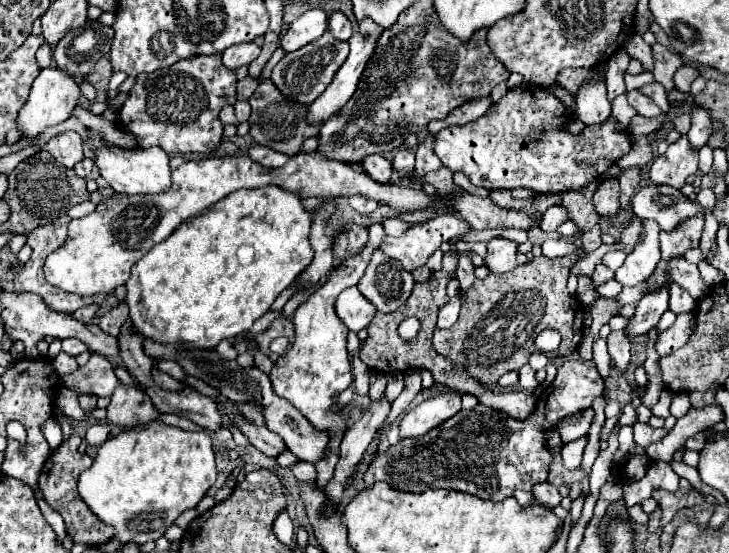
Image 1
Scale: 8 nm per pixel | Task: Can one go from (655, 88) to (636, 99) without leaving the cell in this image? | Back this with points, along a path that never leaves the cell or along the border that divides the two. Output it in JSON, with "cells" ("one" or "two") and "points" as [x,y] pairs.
{"cells":"two","points":[[639,88],[644,95],[650,97],[660,107],[663,113]]}

